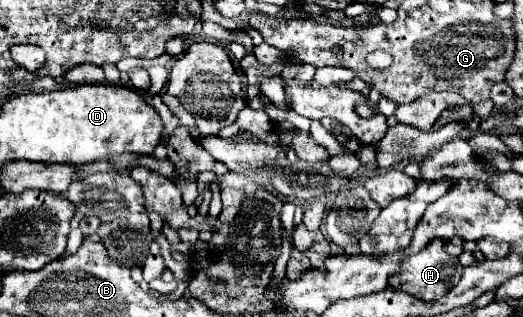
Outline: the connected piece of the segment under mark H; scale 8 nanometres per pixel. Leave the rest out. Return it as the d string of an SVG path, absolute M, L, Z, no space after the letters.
M436 237L422 251L406 257L402 261L400 271L394 277L390 277L390 287L398 289L398 291L406 291L422 301L438 301L448 293L450 287L454 287L458 283L460 275L462 275L462 265L458 261L452 263L452 261L444 259L444 241L440 237Z

